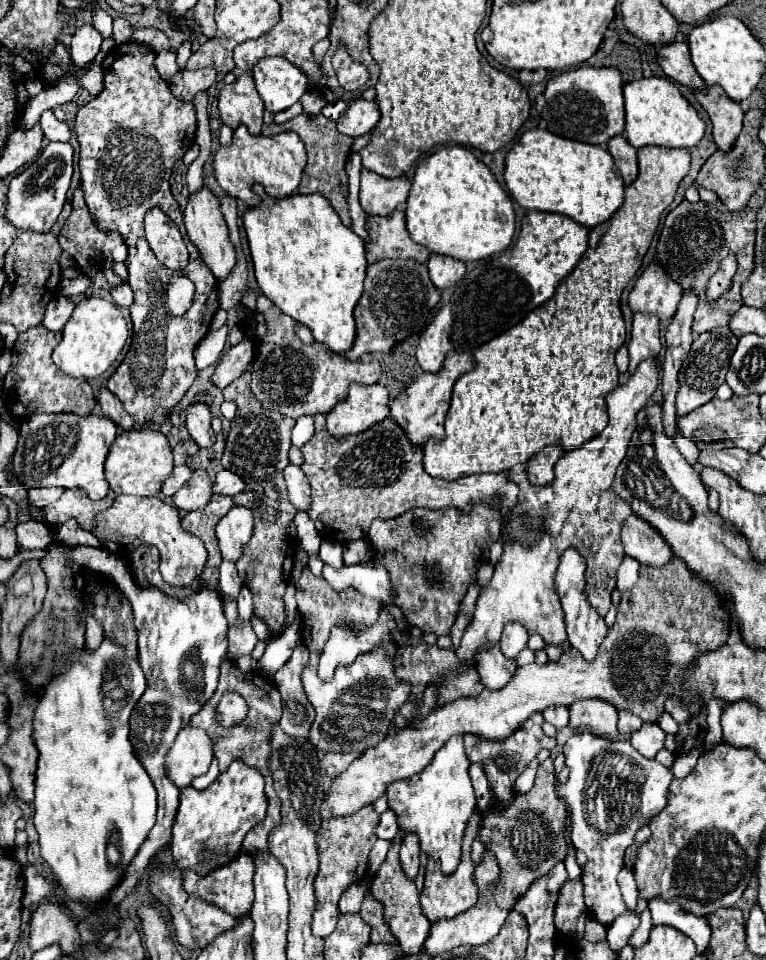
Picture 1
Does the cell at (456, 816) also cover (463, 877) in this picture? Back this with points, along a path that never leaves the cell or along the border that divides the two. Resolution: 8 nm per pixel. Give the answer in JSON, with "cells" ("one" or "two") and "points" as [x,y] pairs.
{"cells":"two","points":[[443,870],[446,874],[453,874],[453,871],[457,870],[457,865],[459,865],[461,860],[461,845],[464,840],[464,832],[475,809]]}

